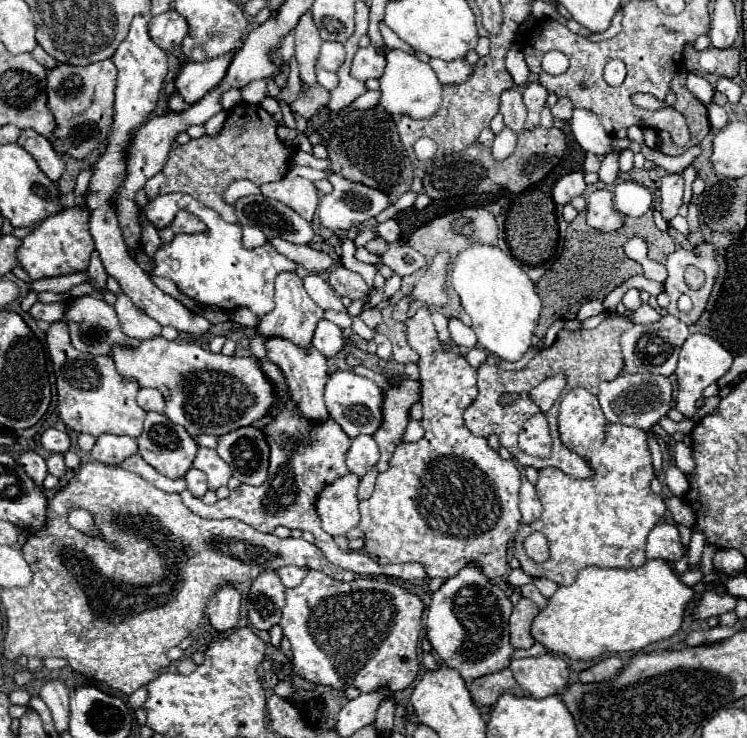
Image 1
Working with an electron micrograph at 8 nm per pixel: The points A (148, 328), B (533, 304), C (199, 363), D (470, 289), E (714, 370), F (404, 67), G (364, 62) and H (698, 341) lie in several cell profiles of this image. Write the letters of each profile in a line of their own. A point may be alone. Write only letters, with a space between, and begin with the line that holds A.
A
B D
C
E H
F
G

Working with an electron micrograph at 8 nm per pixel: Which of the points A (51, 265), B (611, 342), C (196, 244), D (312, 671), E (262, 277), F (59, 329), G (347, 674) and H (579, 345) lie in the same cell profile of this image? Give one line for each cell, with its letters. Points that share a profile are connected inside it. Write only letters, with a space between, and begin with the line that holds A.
A
B H
C E
D G
F

